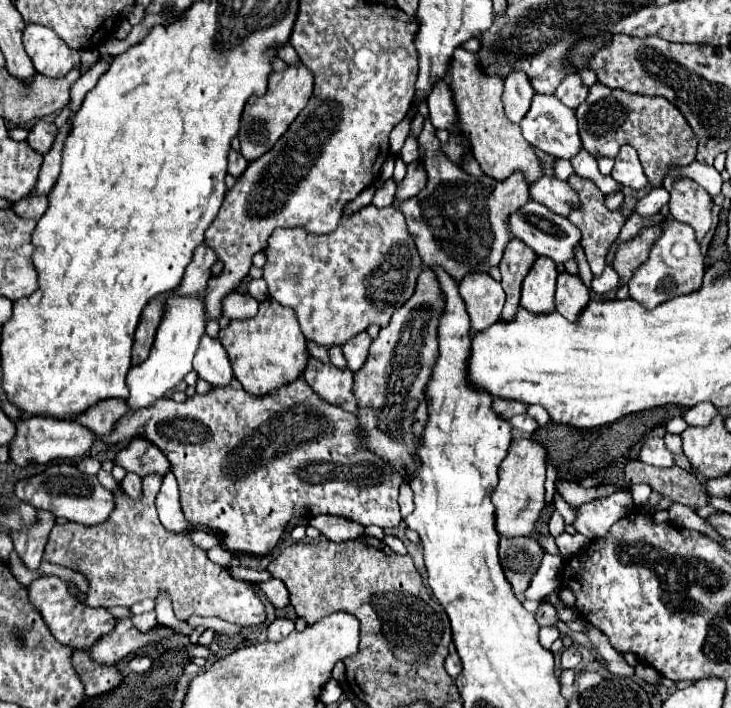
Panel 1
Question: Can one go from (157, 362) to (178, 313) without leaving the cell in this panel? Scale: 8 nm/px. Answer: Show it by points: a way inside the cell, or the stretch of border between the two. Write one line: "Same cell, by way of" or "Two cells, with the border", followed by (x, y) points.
Same cell, by way of (164, 350)

